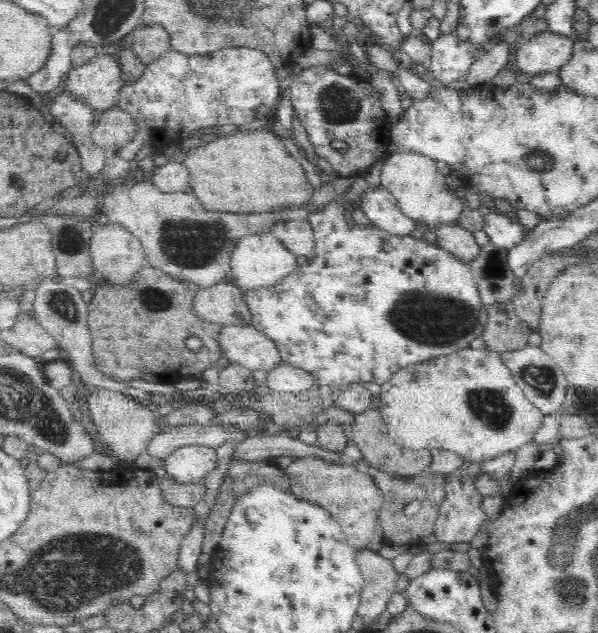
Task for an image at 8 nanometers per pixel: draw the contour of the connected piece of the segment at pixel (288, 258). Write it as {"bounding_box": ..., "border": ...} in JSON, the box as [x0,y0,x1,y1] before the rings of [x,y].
{"bounding_box":[229,231,297,291],"border":[[[271,231],[250,234],[241,237],[233,248],[229,279],[243,291],[276,285],[297,268],[296,257]]]}

